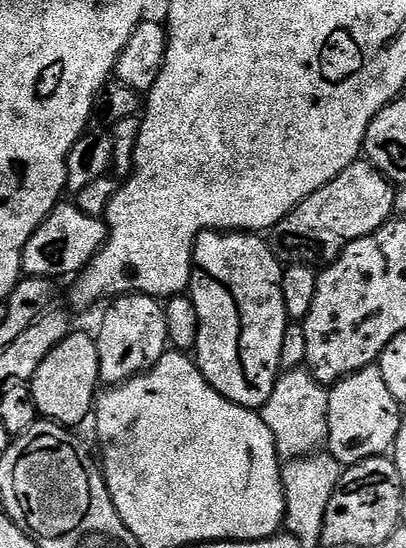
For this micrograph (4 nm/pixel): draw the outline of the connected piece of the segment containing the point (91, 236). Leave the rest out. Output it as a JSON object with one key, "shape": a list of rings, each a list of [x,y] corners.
{"shape":[[[61,203],[34,231],[24,248],[23,272],[30,277],[68,277],[79,274],[100,254],[108,240],[107,224],[99,217],[86,215],[74,203]]]}

